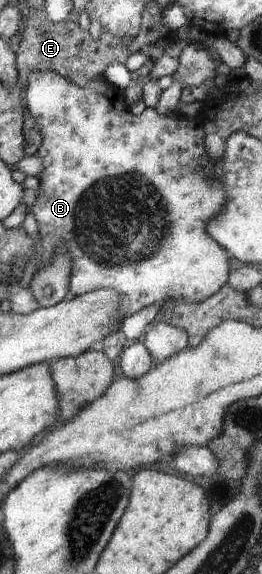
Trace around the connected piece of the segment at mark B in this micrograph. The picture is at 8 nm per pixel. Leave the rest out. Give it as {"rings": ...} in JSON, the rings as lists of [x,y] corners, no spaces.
{"rings":[[[40,70],[38,73],[31,73],[27,77],[23,92],[24,106],[28,107],[28,111],[30,111],[32,117],[35,117],[40,128],[42,145],[36,155],[40,156],[44,164],[44,170],[37,176],[40,181],[39,196],[29,207],[37,221],[39,235],[41,236],[40,243],[43,245],[39,268],[51,258],[54,248],[58,244],[64,244],[72,258],[69,290],[75,296],[81,296],[94,290],[117,289],[121,293],[121,312],[125,317],[131,316],[140,309],[162,306],[170,298],[179,301],[179,303],[182,303],[182,301],[203,302],[228,283],[230,275],[228,258],[231,255],[223,247],[220,247],[218,242],[214,241],[207,232],[207,225],[219,215],[227,203],[227,195],[224,186],[215,176],[211,159],[204,152],[205,135],[200,120],[198,118],[187,118],[178,111],[161,115],[156,108],[146,108],[143,114],[135,116],[130,113],[127,106],[120,103],[118,97],[107,98],[100,93],[98,91],[100,85],[82,88],[74,82],[62,78],[57,73],[52,73],[51,70]]]}

